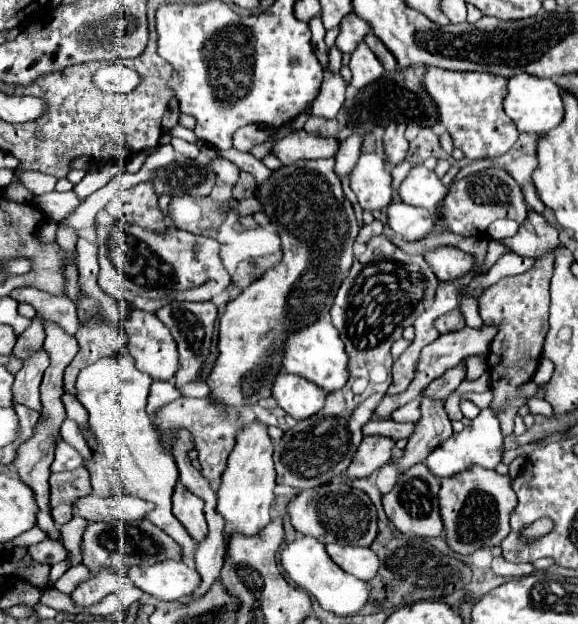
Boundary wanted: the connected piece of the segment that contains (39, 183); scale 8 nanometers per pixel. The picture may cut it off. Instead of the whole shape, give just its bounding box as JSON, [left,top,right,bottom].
[21,171,57,196]

